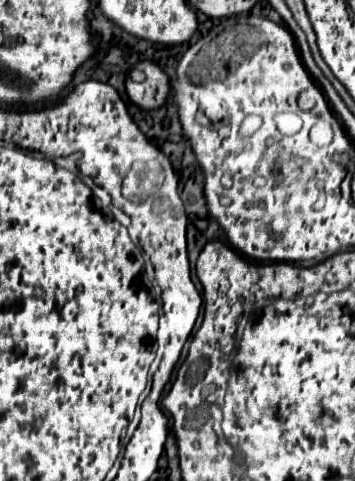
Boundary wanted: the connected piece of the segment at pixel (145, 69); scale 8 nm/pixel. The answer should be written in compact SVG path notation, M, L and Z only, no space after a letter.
M138 61L126 77L126 93L140 109L158 109L168 97L168 77L154 61Z

